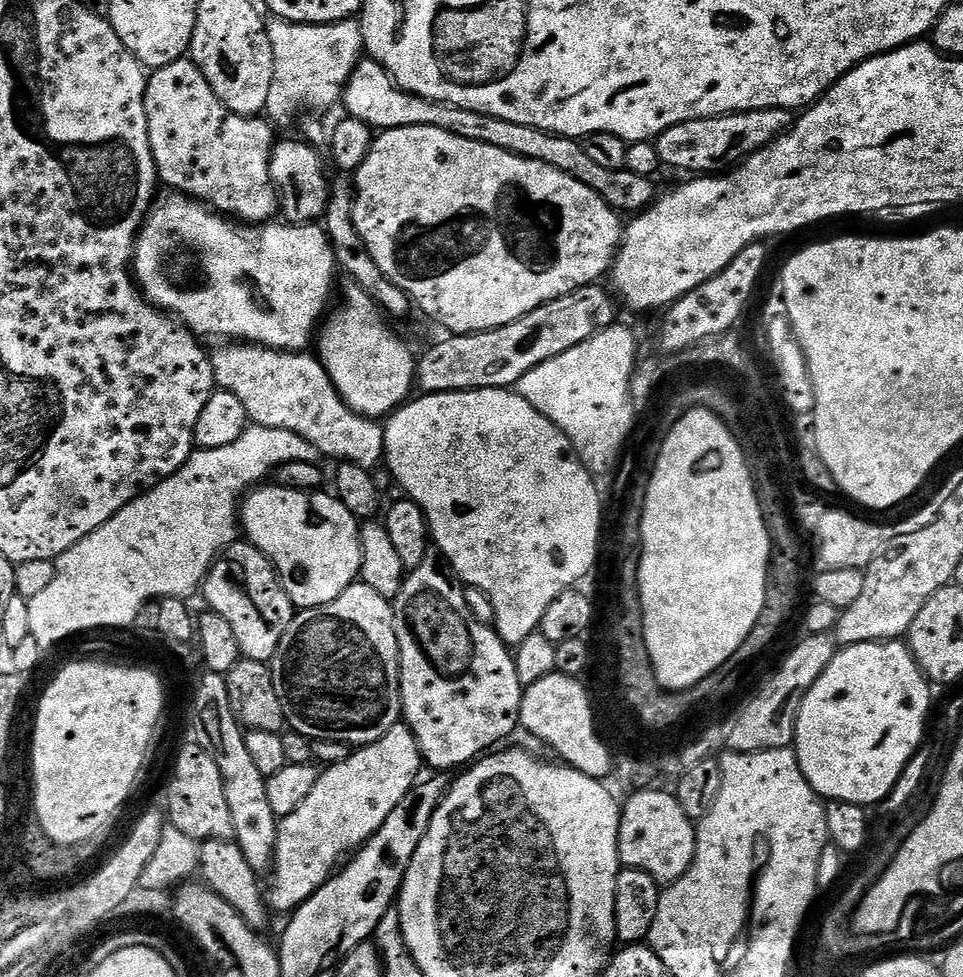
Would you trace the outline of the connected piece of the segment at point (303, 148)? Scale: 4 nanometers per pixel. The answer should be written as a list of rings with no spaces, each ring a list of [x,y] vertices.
[[[303,139],[284,140],[272,150],[272,181],[276,183],[278,208],[283,219],[290,224],[316,224],[323,221],[324,212],[328,209],[330,195],[330,176],[324,173],[324,164],[313,145]]]

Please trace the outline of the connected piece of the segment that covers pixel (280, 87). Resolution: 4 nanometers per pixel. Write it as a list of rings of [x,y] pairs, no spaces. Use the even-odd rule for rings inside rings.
[[[272,18],[267,25],[270,46],[274,50],[274,78],[267,115],[277,125],[288,124],[303,108],[332,108],[335,104],[337,107],[350,74],[364,52],[359,23],[351,19],[340,20],[337,24],[291,24],[288,20]]]

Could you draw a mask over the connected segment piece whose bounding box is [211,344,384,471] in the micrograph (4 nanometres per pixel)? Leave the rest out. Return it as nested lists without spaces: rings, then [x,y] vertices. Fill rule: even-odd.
[[[226,344],[220,348],[211,355],[216,385],[221,391],[237,395],[253,423],[270,429],[290,430],[310,442],[321,457],[328,456],[336,462],[362,466],[368,471],[376,469],[379,463],[381,465],[384,457],[383,425],[373,417],[360,416],[346,406],[324,365],[313,353],[278,351],[249,344]]]

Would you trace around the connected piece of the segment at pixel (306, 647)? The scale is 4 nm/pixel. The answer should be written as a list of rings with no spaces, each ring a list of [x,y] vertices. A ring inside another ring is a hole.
[[[363,582],[351,584],[334,602],[317,608],[305,608],[293,615],[290,626],[278,642],[278,650],[270,662],[274,690],[282,698],[287,727],[308,740],[329,740],[349,746],[378,742],[390,726],[401,723],[400,651],[396,637],[393,605],[378,590],[370,590]]]

